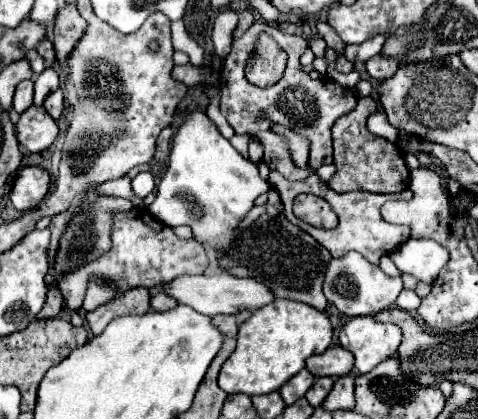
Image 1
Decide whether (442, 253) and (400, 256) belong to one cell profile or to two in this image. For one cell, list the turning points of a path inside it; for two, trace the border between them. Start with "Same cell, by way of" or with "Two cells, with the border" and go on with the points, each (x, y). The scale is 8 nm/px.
Same cell, by way of (420, 259)

